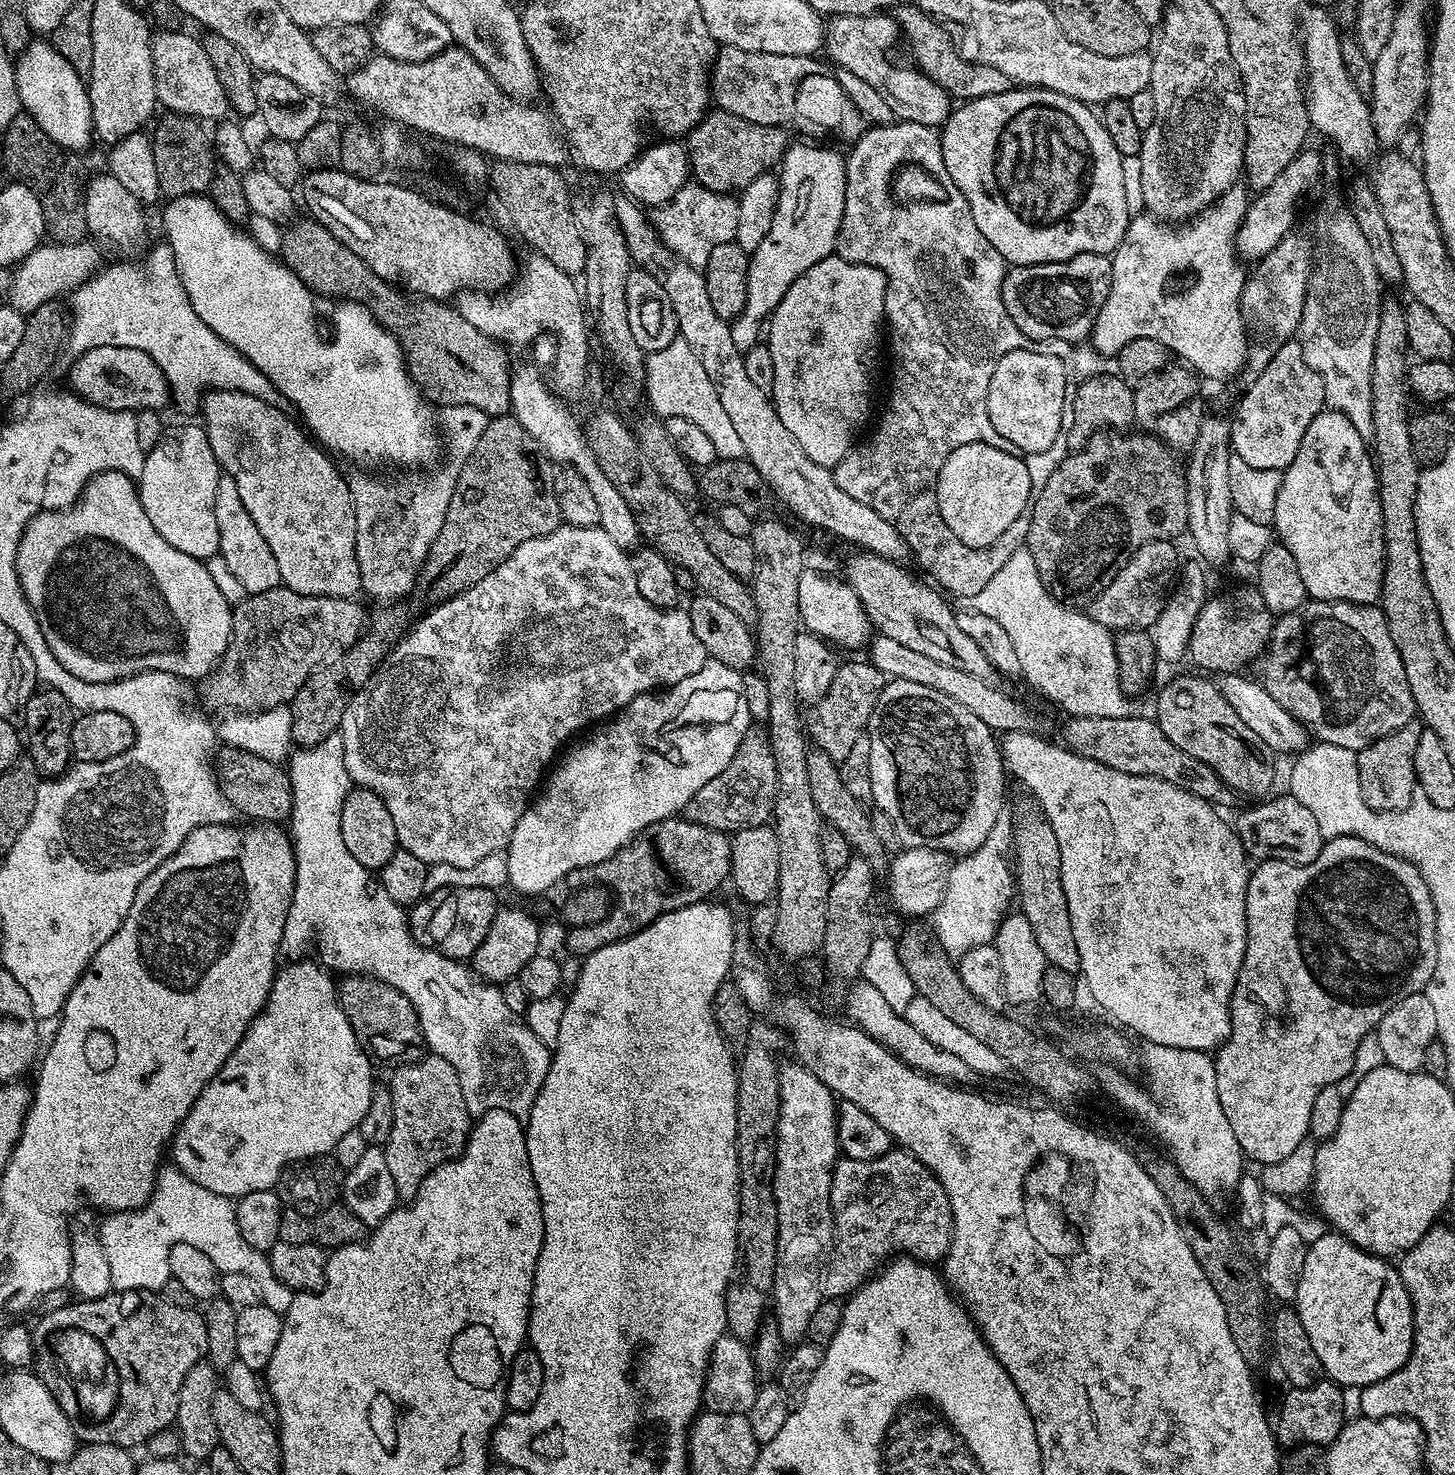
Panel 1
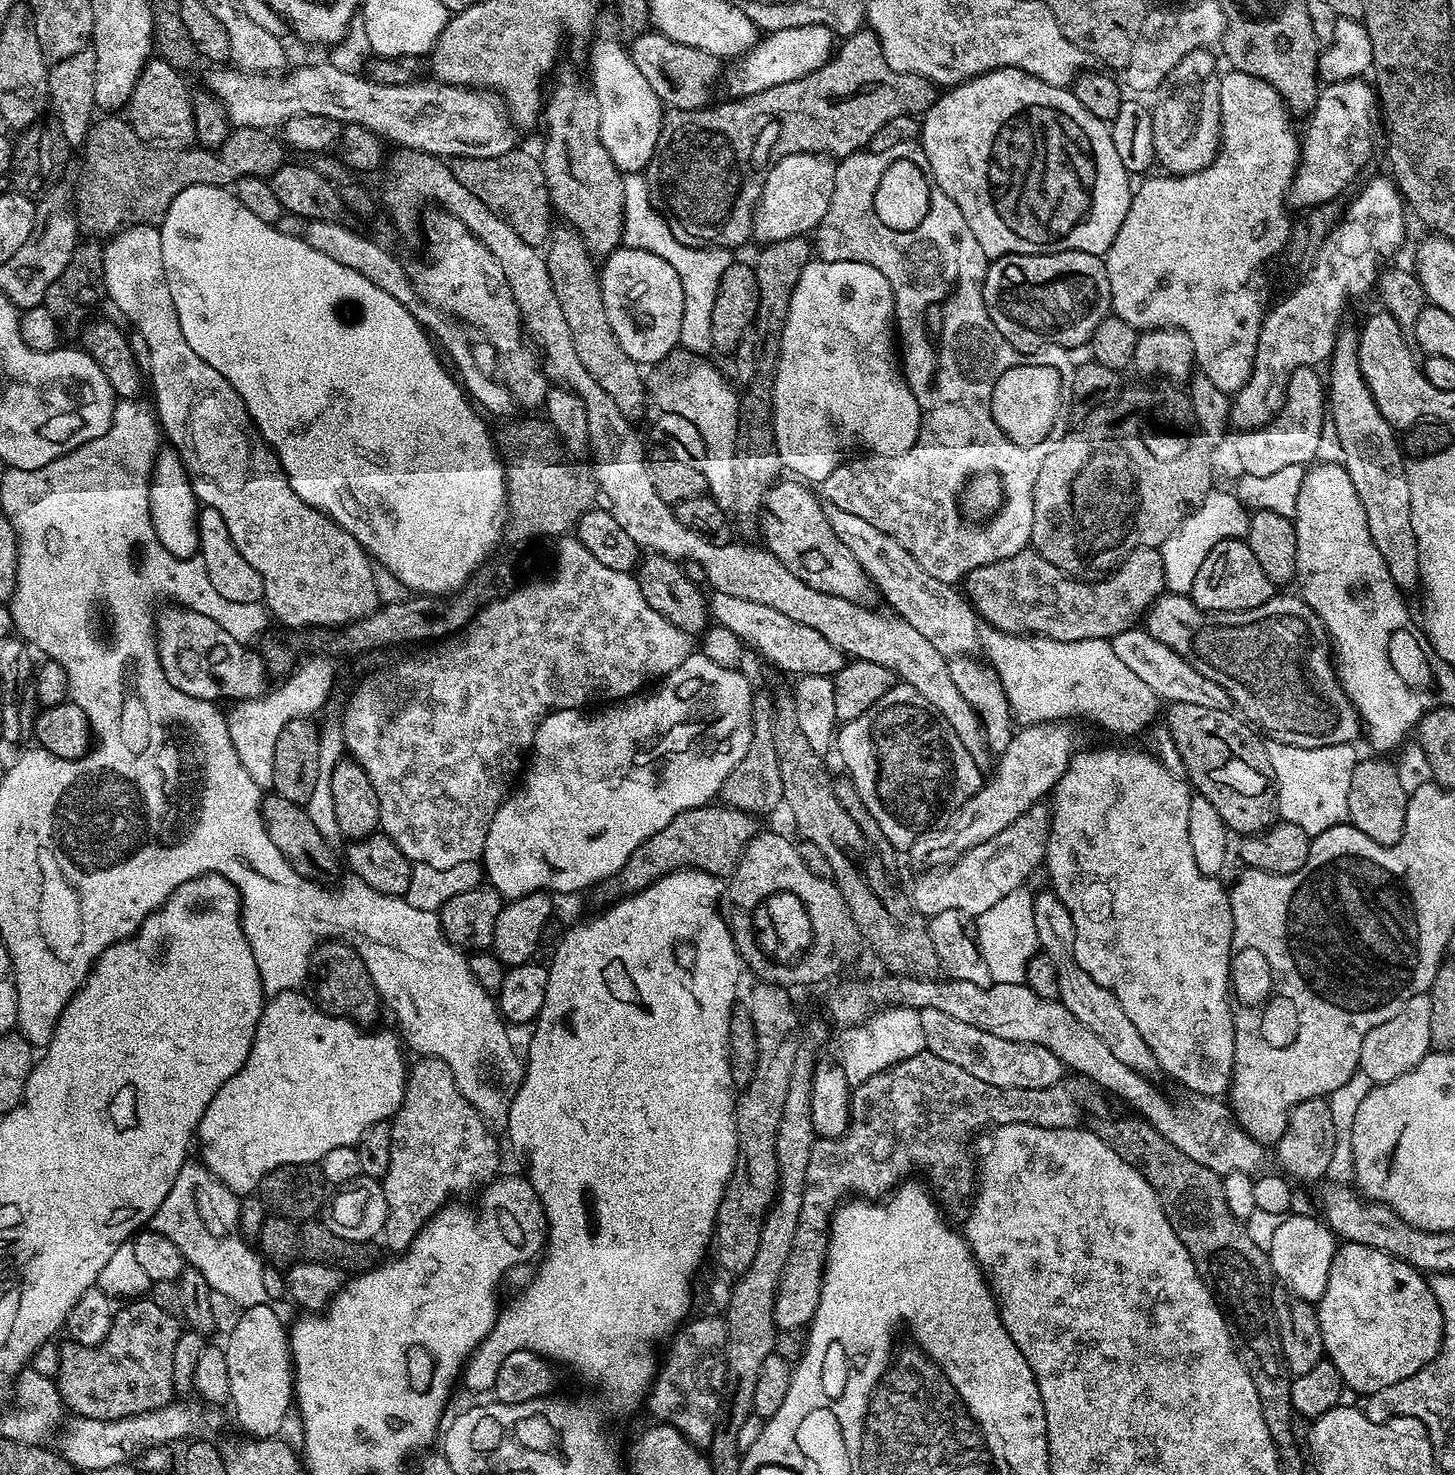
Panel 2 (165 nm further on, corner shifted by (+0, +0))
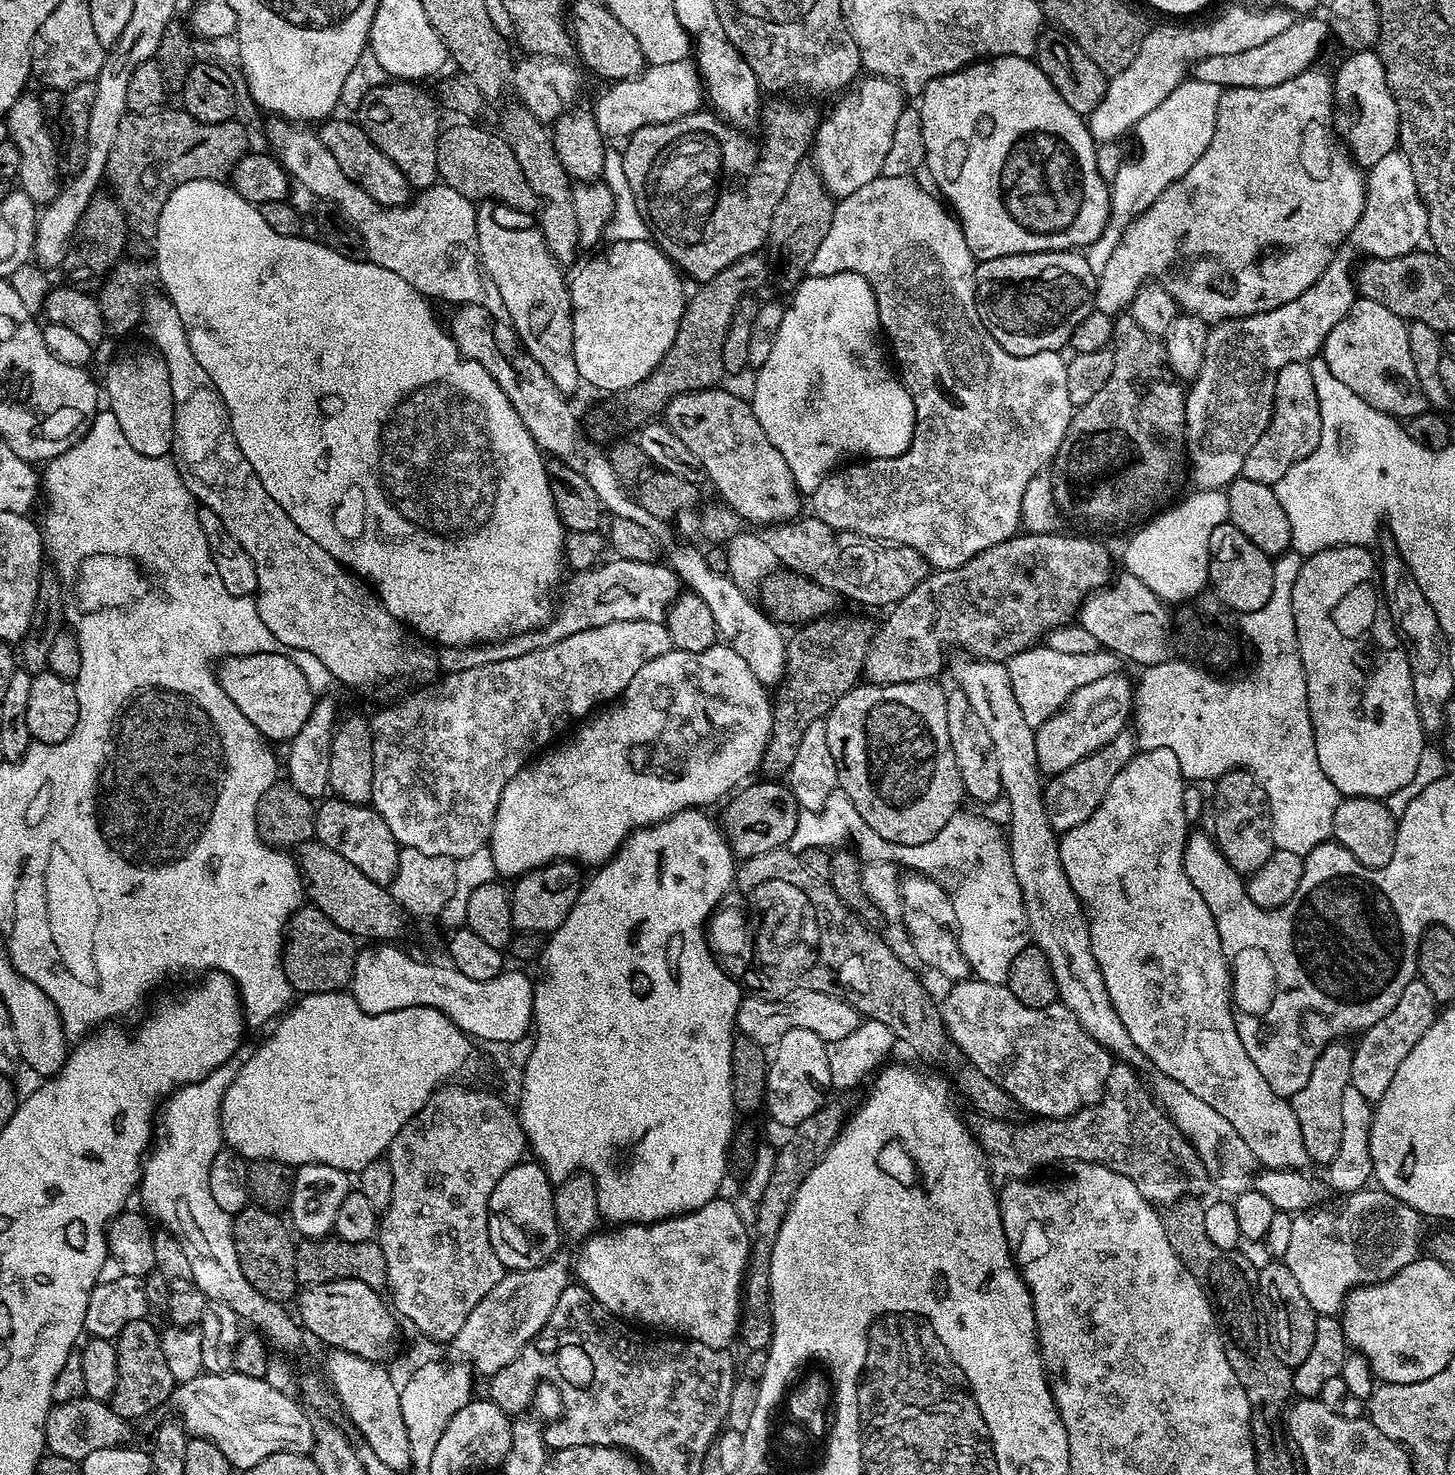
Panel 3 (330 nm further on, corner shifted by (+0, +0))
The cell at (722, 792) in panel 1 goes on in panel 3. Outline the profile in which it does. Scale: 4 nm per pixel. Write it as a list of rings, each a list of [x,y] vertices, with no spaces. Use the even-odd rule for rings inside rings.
[[[821,618],[805,623],[796,633],[791,633],[786,650],[786,673],[778,691],[775,693],[772,705],[772,737],[764,751],[762,768],[769,777],[776,778],[787,773],[794,762],[794,754],[798,754],[798,742],[802,742],[802,734],[806,734],[806,726],[815,720],[824,720],[828,712],[851,690],[861,683],[864,674],[864,663],[868,653],[868,644],[874,635],[873,625],[868,625],[864,620],[832,620]]]

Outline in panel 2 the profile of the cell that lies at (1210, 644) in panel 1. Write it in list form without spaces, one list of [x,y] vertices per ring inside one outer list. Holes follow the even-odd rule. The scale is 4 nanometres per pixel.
[[[1247,539],[1223,540],[1206,554],[1198,574],[1194,574],[1194,586],[1191,590],[1192,601],[1203,612],[1243,612],[1246,608],[1262,606],[1274,594],[1274,585],[1270,578],[1258,566],[1254,550],[1250,550]]]

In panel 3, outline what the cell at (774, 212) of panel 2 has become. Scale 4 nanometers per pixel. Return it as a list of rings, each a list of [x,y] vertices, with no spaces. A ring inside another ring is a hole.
[[[868,74],[859,84],[860,88],[853,87],[844,94],[849,96],[842,97],[833,106],[832,113],[819,121],[814,137],[814,163],[833,198],[854,194],[854,190],[881,175],[882,164],[893,141],[894,126],[906,106],[906,93],[894,80]]]

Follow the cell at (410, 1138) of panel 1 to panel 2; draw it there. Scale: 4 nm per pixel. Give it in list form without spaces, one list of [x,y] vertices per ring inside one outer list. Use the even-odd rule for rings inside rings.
[[[425,1056],[417,1061],[416,1065],[413,1063],[409,1067],[404,1097],[396,1115],[390,1121],[390,1170],[386,1170],[382,1181],[388,1207],[382,1240],[385,1240],[393,1248],[391,1251],[396,1254],[407,1252],[424,1225],[449,1201],[460,1198],[463,1192],[468,1192],[471,1188],[483,1189],[497,1179],[501,1171],[497,1133],[488,1127],[480,1113],[474,1110],[474,1106],[466,1102],[454,1082],[454,1074],[450,1074],[450,1066],[433,1056]]]

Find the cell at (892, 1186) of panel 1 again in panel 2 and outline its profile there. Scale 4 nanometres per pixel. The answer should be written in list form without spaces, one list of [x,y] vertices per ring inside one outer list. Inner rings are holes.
[[[925,1050],[914,1054],[914,1058],[906,1058],[892,1068],[887,1068],[885,1072],[874,1074],[874,1078],[855,1085],[850,1092],[848,1129],[838,1138],[829,1140],[816,1138],[813,1149],[810,1150],[810,1162],[806,1162],[802,1214],[798,1214],[798,1230],[794,1230],[794,1246],[790,1250],[790,1258],[784,1267],[774,1302],[777,1329],[794,1330],[811,1324],[820,1301],[824,1259],[828,1257],[830,1217],[841,1201],[847,1197],[844,1196],[847,1192],[853,1192],[851,1194],[853,1197],[876,1202],[887,1197],[901,1183],[902,1178],[911,1177],[908,1176],[911,1172],[924,1172],[929,1168],[937,1186],[940,1187],[938,1203],[941,1209],[949,1217],[967,1217],[972,1208],[978,1183],[978,1164],[970,1151],[970,1145],[977,1135],[976,1128],[988,1130],[993,1126],[1008,1123],[1028,1123],[1030,1126],[1048,1128],[1077,1127],[1081,1123],[1080,1115],[1084,1112],[1086,1084],[1083,1079],[1072,1079],[1076,1080],[1065,1078],[1054,1086],[1046,1086],[1042,1090],[990,1086],[990,1082],[982,1082],[982,1078],[966,1074],[966,1070],[954,1066],[954,1062],[942,1062],[942,1058]]]

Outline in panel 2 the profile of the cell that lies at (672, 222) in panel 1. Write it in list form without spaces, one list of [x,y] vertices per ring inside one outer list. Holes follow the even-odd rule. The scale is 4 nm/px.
[[[628,174],[624,178],[624,229],[622,230],[623,247],[634,250],[650,250],[650,254],[658,254],[658,258],[670,262],[674,266],[674,274],[678,274],[678,282],[682,282],[682,326],[680,327],[679,347],[686,352],[708,354],[713,351],[710,322],[714,314],[714,298],[718,294],[718,282],[722,282],[722,274],[734,263],[734,256],[727,248],[709,246],[707,248],[687,248],[674,238],[670,226],[664,220],[664,214],[652,207],[648,197],[648,189],[643,175]]]

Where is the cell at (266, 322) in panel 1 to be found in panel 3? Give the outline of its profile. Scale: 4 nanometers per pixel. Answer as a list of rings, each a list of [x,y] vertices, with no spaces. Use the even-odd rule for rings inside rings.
[[[195,180],[178,186],[178,190],[174,190],[174,194],[170,194],[170,198],[166,198],[166,206],[162,206],[162,218],[158,218],[158,230],[154,237],[154,243],[156,243],[155,275],[158,280],[160,276],[161,282],[164,283],[163,291],[178,310],[178,314],[182,314],[182,326],[186,326],[188,349],[194,354],[198,366],[202,366],[202,370],[206,370],[206,374],[218,390],[218,394],[222,394],[222,402],[226,402],[228,417],[232,420],[232,433],[246,462],[250,462],[250,466],[254,466],[254,474],[258,474],[262,486],[266,486],[266,494],[270,494],[270,498],[274,498],[274,502],[278,502],[278,506],[282,506],[282,510],[286,510],[290,522],[294,522],[294,526],[298,526],[298,530],[302,530],[302,534],[314,538],[314,542],[318,542],[318,546],[322,546],[322,550],[326,550],[326,554],[333,556],[339,564],[343,564],[353,576],[360,577],[379,596],[380,601],[386,606],[386,610],[390,610],[390,614],[394,614],[394,618],[399,620],[405,629],[411,630],[425,641],[445,648],[467,648],[507,640],[509,636],[516,636],[519,632],[531,632],[534,628],[543,628],[554,615],[552,591],[555,590],[556,583],[558,583],[558,588],[561,583],[560,571],[565,571],[566,568],[564,559],[566,529],[560,521],[554,494],[550,490],[545,457],[534,442],[534,438],[530,438],[530,430],[526,430],[526,426],[522,426],[522,418],[518,418],[518,410],[514,410],[514,406],[510,406],[510,398],[506,398],[506,394],[500,389],[498,382],[494,382],[494,378],[490,378],[490,374],[486,374],[482,365],[473,360],[465,360],[456,343],[452,341],[451,331],[445,325],[443,328],[436,321],[429,297],[414,290],[414,286],[410,286],[410,282],[406,282],[406,278],[398,278],[398,274],[373,264],[367,259],[342,258],[342,254],[330,250],[319,239],[304,239],[303,235],[287,236],[270,230],[270,225],[266,222],[266,218],[262,218],[259,207],[246,202],[246,198],[242,198],[242,194],[238,194],[232,189],[231,183],[224,180]]]

